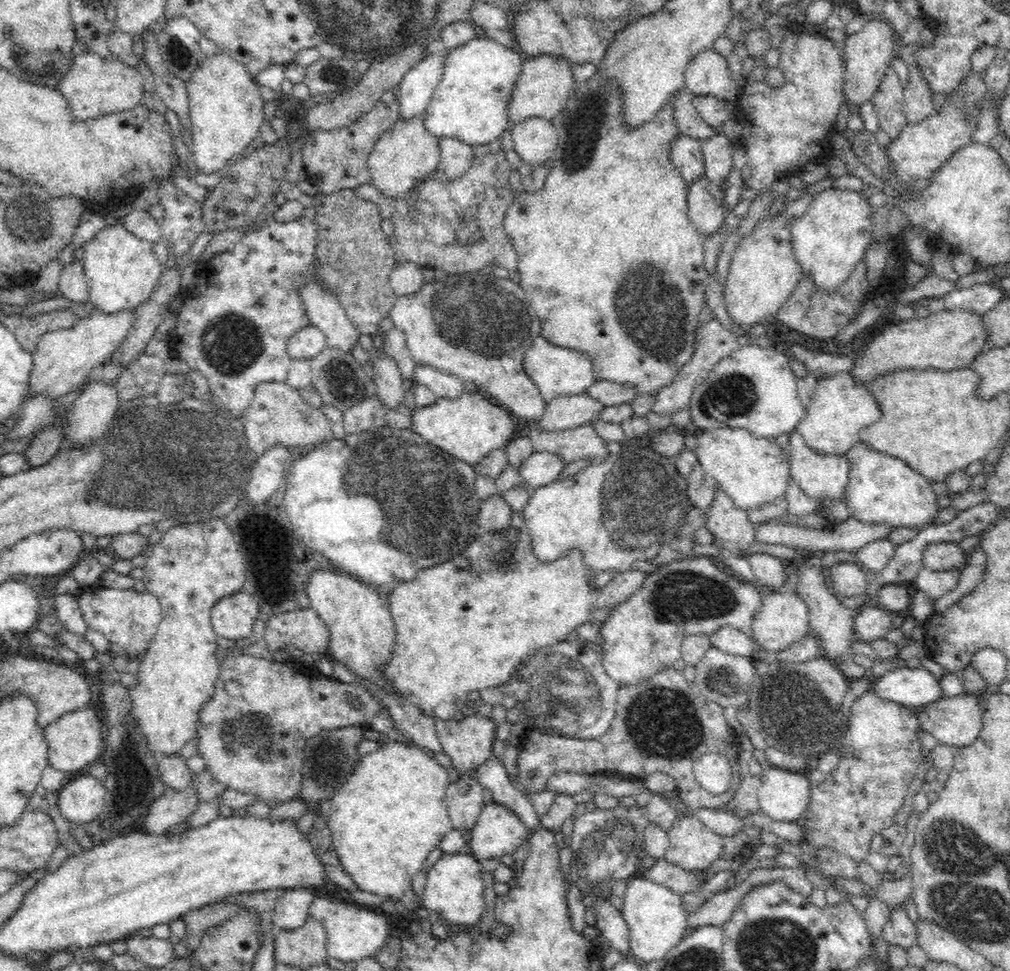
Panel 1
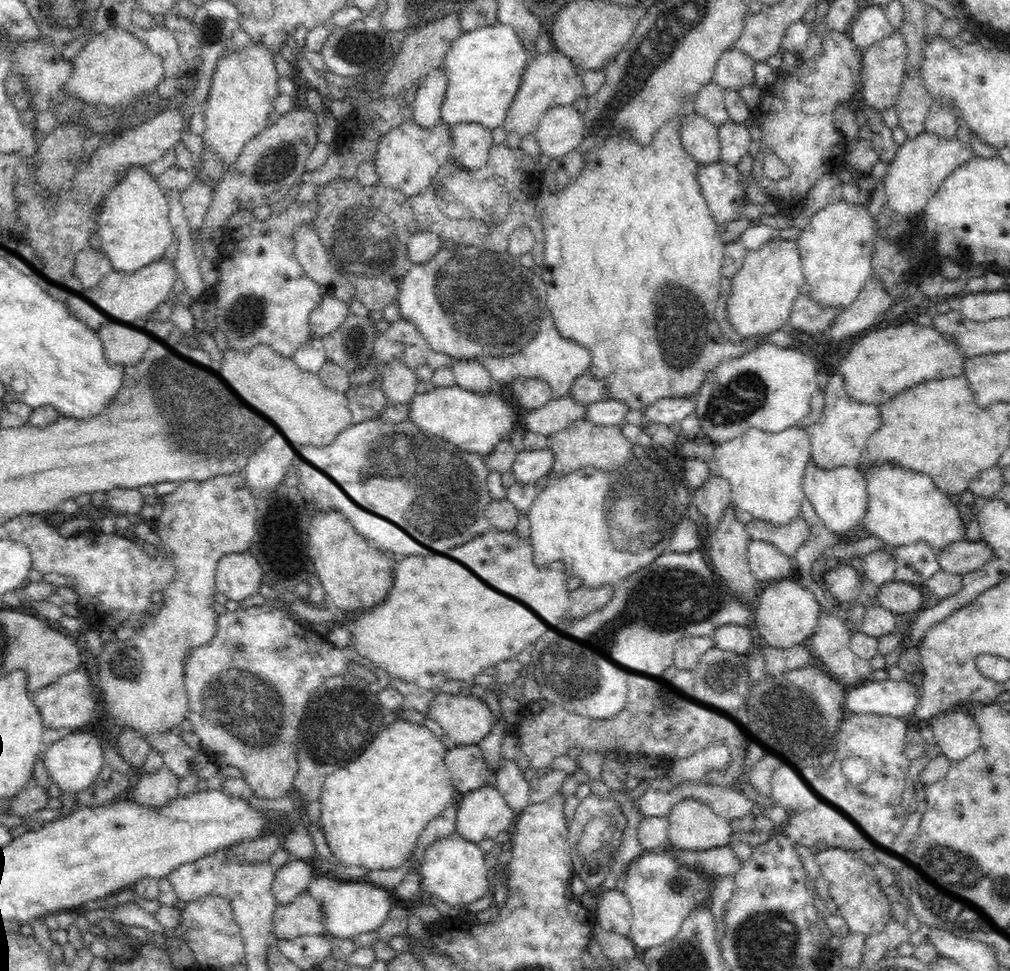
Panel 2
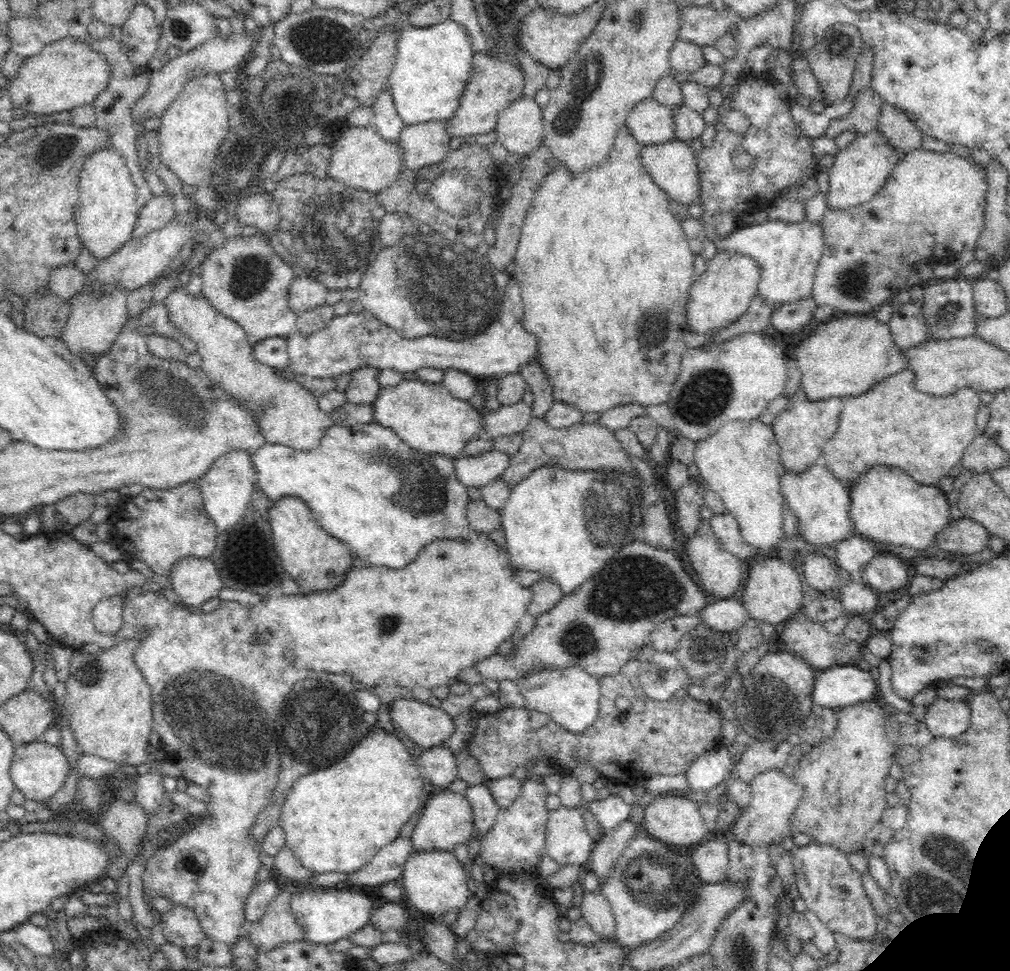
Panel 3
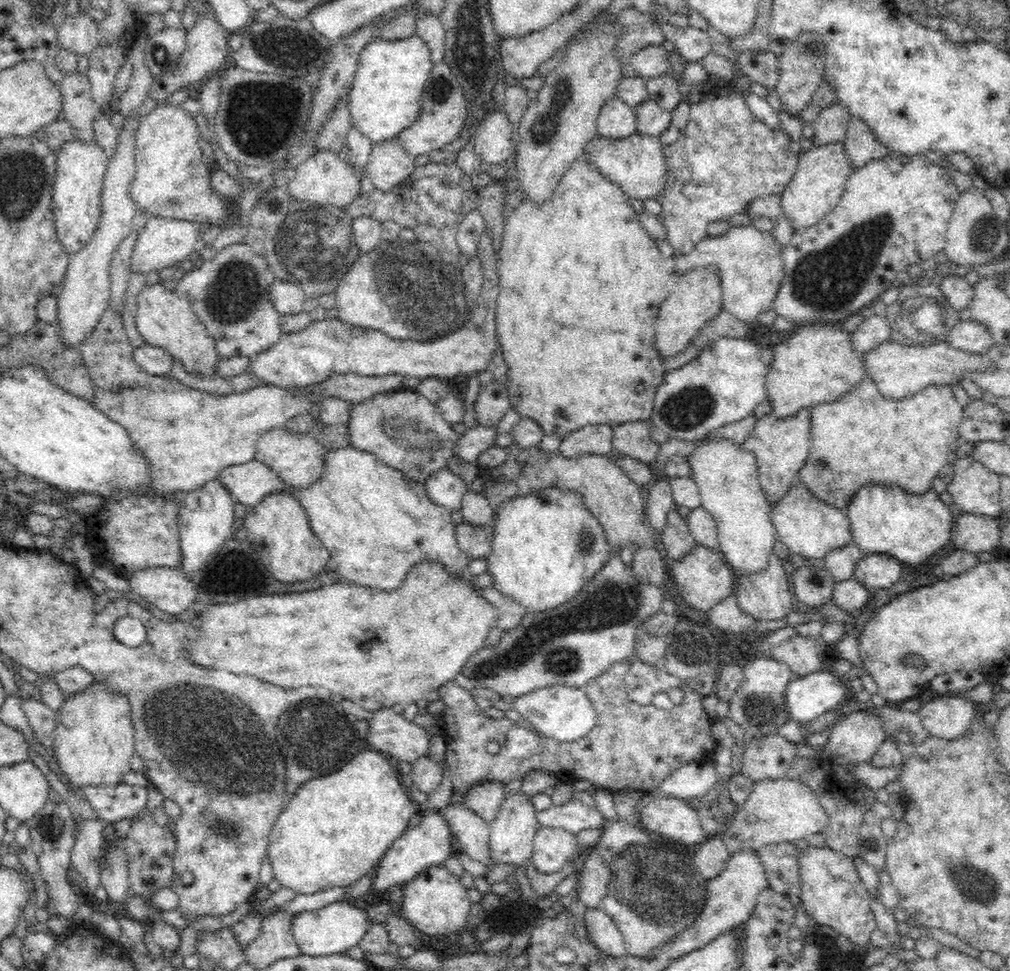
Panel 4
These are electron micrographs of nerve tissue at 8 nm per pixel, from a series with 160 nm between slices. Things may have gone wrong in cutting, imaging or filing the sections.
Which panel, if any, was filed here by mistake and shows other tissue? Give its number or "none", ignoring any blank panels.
none

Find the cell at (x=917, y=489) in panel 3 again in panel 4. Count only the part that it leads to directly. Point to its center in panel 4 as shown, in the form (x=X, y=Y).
(x=884, y=519)

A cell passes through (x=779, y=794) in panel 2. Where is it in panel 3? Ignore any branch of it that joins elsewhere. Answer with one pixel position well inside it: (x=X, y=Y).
(x=775, y=796)

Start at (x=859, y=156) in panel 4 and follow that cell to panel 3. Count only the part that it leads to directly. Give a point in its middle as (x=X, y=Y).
(x=897, y=128)

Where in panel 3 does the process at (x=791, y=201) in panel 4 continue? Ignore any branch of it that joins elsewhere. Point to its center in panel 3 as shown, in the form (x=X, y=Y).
(x=858, y=174)

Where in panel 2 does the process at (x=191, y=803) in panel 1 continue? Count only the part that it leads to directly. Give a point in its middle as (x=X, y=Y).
(x=154, y=791)

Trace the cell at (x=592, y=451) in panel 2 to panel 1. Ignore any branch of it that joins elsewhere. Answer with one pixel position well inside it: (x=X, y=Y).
(x=583, y=442)

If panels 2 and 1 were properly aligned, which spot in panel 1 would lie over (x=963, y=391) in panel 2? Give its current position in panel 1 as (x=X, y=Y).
(x=949, y=391)

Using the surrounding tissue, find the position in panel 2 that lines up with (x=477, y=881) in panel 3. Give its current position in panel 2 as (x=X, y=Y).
(x=502, y=885)

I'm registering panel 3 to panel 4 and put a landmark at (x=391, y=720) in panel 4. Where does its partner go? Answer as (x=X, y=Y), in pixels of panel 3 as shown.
(x=403, y=713)

